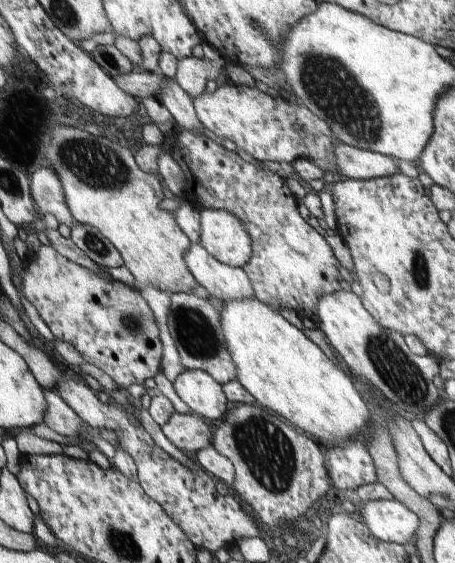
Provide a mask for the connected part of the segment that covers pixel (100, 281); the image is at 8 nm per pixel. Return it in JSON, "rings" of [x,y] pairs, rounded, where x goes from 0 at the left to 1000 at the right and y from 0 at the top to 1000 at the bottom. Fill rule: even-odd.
{"rings":[[[86,435],[79,440],[81,449],[73,449],[62,456],[62,474],[57,485],[48,483],[48,519],[53,526],[79,545],[84,558],[92,568],[105,577],[105,583],[116,590],[123,600],[152,607],[163,618],[176,625],[189,643],[207,647],[229,657],[255,682],[279,689],[286,682],[316,682],[323,671],[338,671],[349,661],[356,661],[352,641],[356,639],[356,607],[352,606],[345,568],[341,567],[334,549],[323,542],[319,529],[308,522],[305,515],[288,513],[266,499],[248,499],[246,496],[231,496],[226,488],[218,488],[211,481],[198,480],[193,474],[176,472],[174,467],[158,465],[141,453],[134,453],[114,435]]]}

